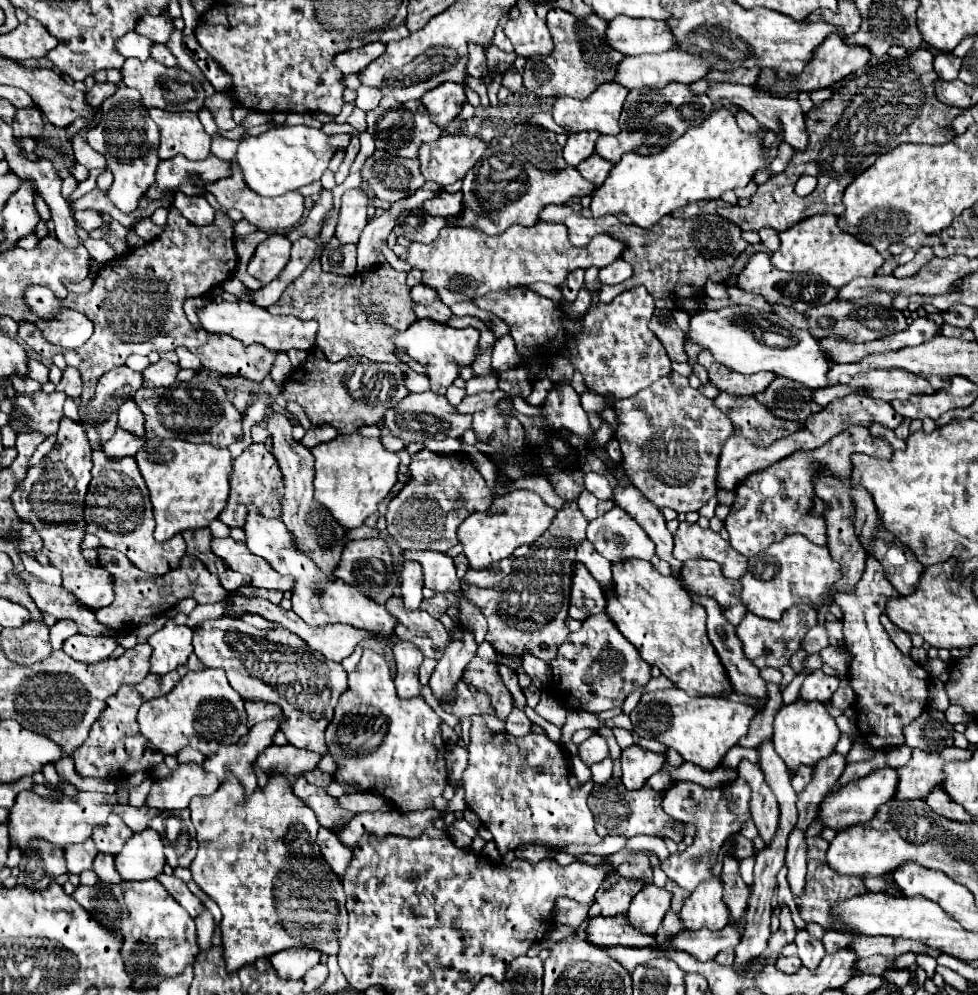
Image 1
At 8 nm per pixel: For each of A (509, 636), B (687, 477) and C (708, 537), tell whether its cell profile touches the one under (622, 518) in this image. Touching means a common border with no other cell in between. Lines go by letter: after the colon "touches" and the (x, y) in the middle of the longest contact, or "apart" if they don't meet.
A: touches (586, 530)
B: apart
C: apart

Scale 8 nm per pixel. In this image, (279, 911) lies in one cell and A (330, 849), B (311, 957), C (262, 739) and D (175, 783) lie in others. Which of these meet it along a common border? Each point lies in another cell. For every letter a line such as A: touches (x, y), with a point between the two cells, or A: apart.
A: touches (330, 868)
B: touches (296, 948)
C: touches (244, 789)
D: touches (205, 795)

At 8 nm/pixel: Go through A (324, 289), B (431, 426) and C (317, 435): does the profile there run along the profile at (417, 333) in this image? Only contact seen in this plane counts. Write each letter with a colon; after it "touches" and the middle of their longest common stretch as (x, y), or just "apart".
A: touches (401, 331)
B: touches (436, 392)
C: apart

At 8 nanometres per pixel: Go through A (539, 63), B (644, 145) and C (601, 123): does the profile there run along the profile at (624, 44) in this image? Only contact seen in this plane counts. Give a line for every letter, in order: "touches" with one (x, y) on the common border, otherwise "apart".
A: touches (609, 42)
B: apart
C: apart

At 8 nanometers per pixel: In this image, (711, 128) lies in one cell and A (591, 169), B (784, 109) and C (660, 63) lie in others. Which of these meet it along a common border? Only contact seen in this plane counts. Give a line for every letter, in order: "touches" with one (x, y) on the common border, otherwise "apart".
A: touches (607, 176)
B: touches (781, 135)
C: apart

